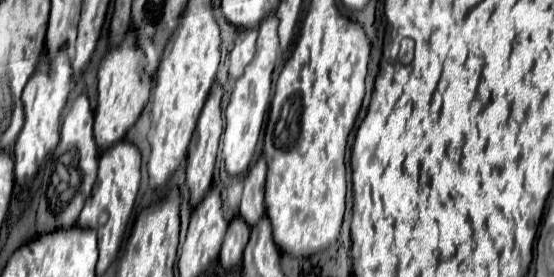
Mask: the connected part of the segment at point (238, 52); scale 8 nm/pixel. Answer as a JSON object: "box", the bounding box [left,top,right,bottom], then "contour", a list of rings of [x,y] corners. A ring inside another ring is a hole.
{"box":[228,29,258,81],"contour":[[[248,29],[248,31],[238,33],[236,45],[230,51],[230,69],[228,69],[230,81],[236,81],[244,73],[246,65],[254,59],[256,37],[258,37],[258,29]]]}

